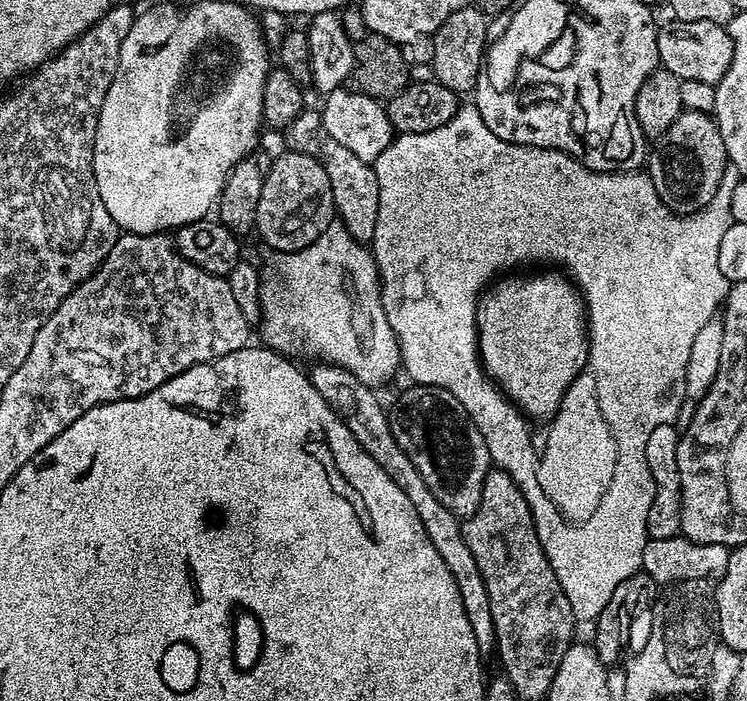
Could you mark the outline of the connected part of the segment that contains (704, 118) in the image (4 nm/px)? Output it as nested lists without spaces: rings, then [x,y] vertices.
[[[681,112],[678,118],[674,118],[674,126],[666,130],[666,134],[655,145],[656,153],[651,153],[650,175],[654,182],[654,190],[658,190],[658,198],[666,202],[666,206],[672,212],[687,214],[702,210],[712,201],[722,180],[723,170],[729,164],[726,146],[722,142],[722,134],[718,130],[715,119],[706,112]]]

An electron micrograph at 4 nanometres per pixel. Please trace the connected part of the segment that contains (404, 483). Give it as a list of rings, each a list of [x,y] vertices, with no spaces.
[[[316,362],[313,365],[313,368],[310,368],[310,375],[318,394],[322,394],[324,401],[338,413],[340,421],[348,427],[350,434],[354,434],[358,446],[362,446],[362,450],[366,450],[366,454],[370,454],[370,458],[374,458],[374,462],[378,462],[378,466],[382,466],[382,470],[386,470],[386,474],[390,474],[390,478],[394,478],[398,490],[402,490],[402,494],[406,494],[406,498],[410,498],[414,510],[418,510],[418,518],[422,518],[422,526],[426,530],[430,542],[434,542],[434,550],[438,550],[442,562],[446,562],[446,570],[450,570],[450,574],[454,574],[454,586],[458,586],[458,594],[462,594],[462,610],[466,610],[466,619],[470,622],[470,630],[474,630],[474,642],[478,642],[481,657],[488,658],[488,655],[493,655],[496,652],[496,635],[494,634],[494,613],[490,611],[490,594],[486,594],[486,582],[482,582],[482,570],[478,570],[478,562],[474,562],[474,554],[470,554],[470,546],[466,546],[461,517],[446,510],[446,506],[442,506],[442,502],[438,502],[438,498],[434,498],[434,490],[430,490],[430,486],[426,486],[422,474],[418,474],[418,466],[414,466],[414,462],[410,462],[410,458],[402,450],[402,446],[398,446],[392,433],[390,412],[384,409],[383,402],[376,397],[377,389],[371,384],[362,382],[354,374],[350,374],[350,370],[339,368],[336,364]]]

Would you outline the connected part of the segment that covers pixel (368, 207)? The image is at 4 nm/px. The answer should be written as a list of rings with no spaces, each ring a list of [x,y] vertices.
[[[302,111],[286,129],[287,147],[293,152],[310,154],[326,170],[330,178],[330,190],[334,194],[334,202],[339,221],[345,230],[361,242],[371,242],[374,238],[374,222],[378,222],[378,178],[373,165],[362,162],[352,151],[346,150],[335,138],[330,138],[326,126],[322,122],[319,111]]]

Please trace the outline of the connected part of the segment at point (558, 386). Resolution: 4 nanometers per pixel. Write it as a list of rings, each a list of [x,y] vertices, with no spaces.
[[[532,270],[529,276],[516,276],[520,274],[504,274],[499,277],[491,286],[484,289],[480,301],[478,302],[478,306],[476,307],[476,335],[480,337],[480,362],[484,366],[484,370],[487,376],[487,379],[491,380],[493,384],[496,385],[497,388],[500,389],[501,392],[504,393],[505,396],[508,397],[509,400],[512,401],[513,404],[516,405],[517,408],[520,409],[521,412],[524,413],[525,417],[533,418],[532,416],[537,416],[538,419],[547,421],[549,418],[552,418],[556,415],[556,413],[560,409],[560,404],[563,402],[563,396],[567,394],[568,387],[574,382],[576,378],[578,378],[580,371],[584,368],[589,367],[588,362],[588,313],[584,306],[584,298],[580,295],[580,289],[576,287],[575,283],[563,271],[560,270],[548,270],[552,272],[540,272],[544,270]]]

